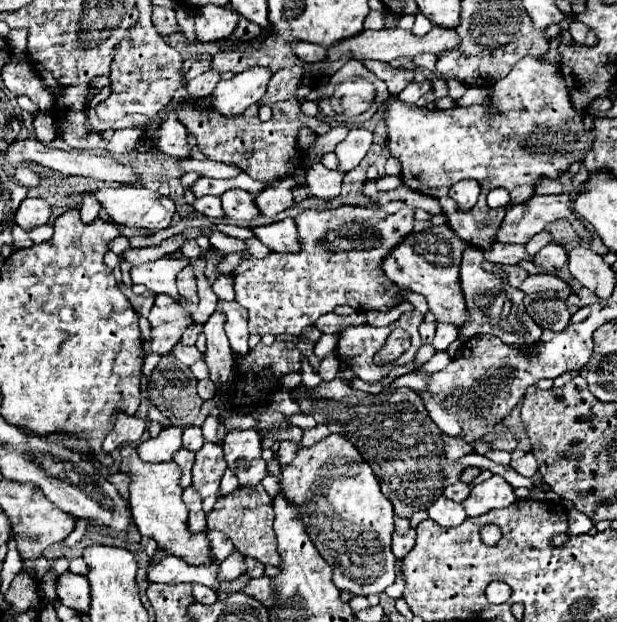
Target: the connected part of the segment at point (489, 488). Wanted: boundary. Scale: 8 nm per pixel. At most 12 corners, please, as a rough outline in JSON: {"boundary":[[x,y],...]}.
{"boundary":[[502,476],[472,488],[468,516],[482,516],[514,502],[514,488]]}

